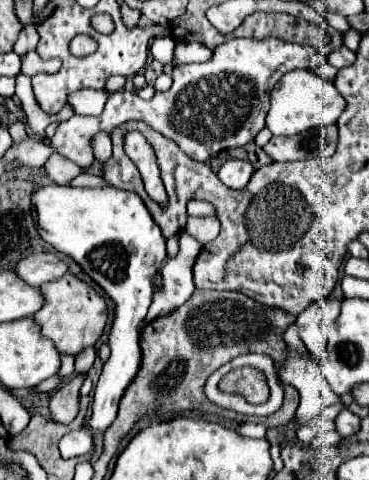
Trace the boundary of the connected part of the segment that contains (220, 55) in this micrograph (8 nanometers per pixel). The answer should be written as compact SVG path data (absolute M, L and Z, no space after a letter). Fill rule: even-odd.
M341 32L333 34L329 48L301 46L277 38L249 40L233 38L213 50L213 58L203 64L185 64L175 68L173 86L165 92L155 92L151 100L141 100L129 90L113 92L107 98L101 116L73 116L59 124L51 144L55 150L87 168L93 164L91 140L99 132L111 134L119 124L129 120L143 120L155 132L173 140L189 158L207 162L221 150L245 146L261 128L265 128L265 116L269 110L269 94L285 72L291 70L315 70L327 60L329 52L343 46Z

